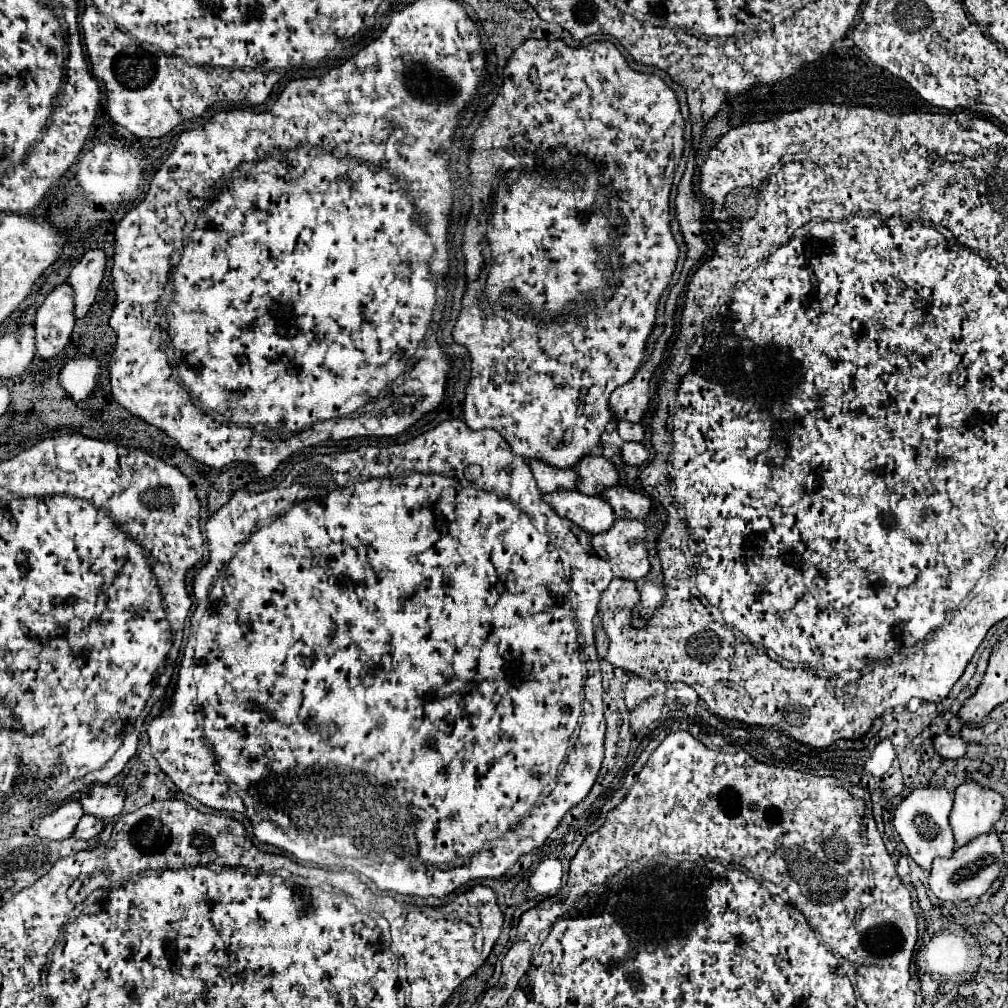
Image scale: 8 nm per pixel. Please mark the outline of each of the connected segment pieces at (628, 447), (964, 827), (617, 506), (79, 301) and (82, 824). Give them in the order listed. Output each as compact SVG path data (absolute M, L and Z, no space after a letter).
M625 442L623 460L631 466L641 466L649 460L649 450L645 448L643 442Z
M975 782L961 784L955 790L955 802L949 816L957 848L965 846L973 836L993 832L1003 810L1003 796L999 792L987 790Z
M627 486L607 488L603 492L603 498L607 504L611 504L615 516L623 518L623 520L645 520L645 518L651 518L653 514L657 514L653 510L651 500L645 494L633 492Z
M101 248L83 254L79 264L69 274L69 284L75 290L75 316L83 318L97 298L101 280L105 276L107 256Z
M83 816L83 818L79 820L73 836L81 838L81 840L91 840L91 838L95 838L95 836L103 830L103 826L105 826L103 820L99 820L99 818L95 818L95 816Z

